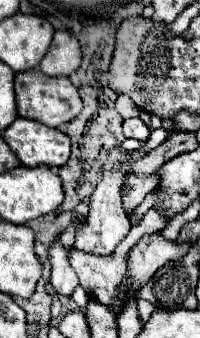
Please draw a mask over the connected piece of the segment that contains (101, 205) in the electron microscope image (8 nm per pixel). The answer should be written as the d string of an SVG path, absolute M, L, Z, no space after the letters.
M120 146L112 148L110 154L106 156L98 186L90 196L90 212L86 216L86 224L76 232L76 242L74 242L76 250L96 254L96 256L110 256L118 246L118 242L124 240L124 236L128 234L130 220L124 214L124 210L120 210L120 188L126 174L126 162L128 162L128 154Z

